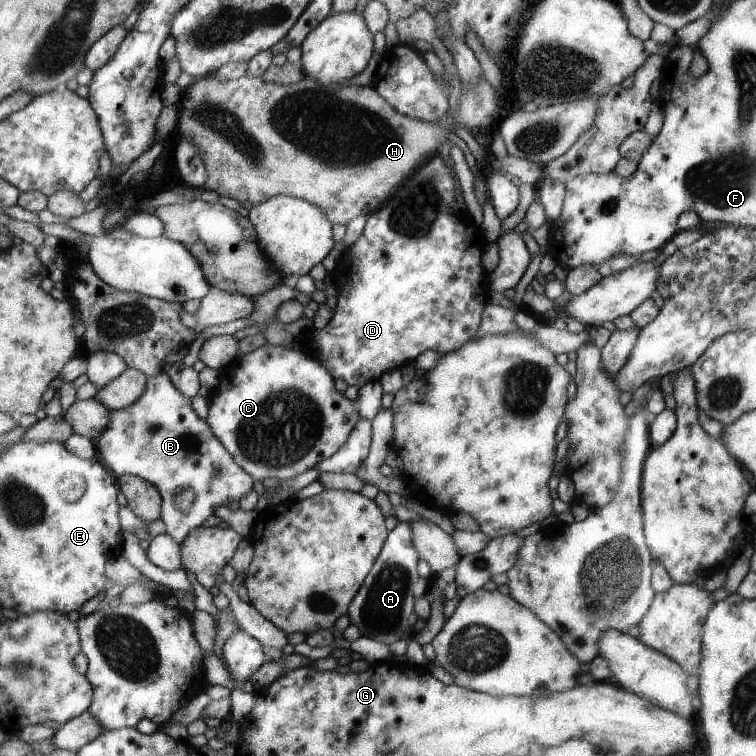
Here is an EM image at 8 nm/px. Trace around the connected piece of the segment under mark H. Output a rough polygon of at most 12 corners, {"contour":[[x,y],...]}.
{"contour":[[198,77],[170,139],[204,189],[368,216],[457,129],[486,78],[442,120],[374,87]]}

